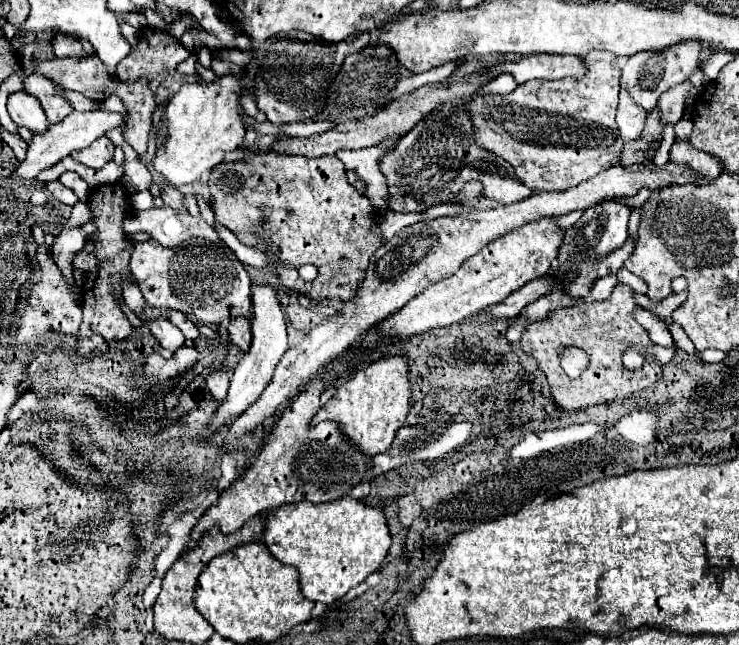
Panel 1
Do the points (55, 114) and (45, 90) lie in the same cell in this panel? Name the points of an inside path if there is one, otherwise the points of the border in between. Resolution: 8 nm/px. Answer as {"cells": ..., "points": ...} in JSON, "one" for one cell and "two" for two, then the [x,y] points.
{"cells":"one","points":[[48,99]]}

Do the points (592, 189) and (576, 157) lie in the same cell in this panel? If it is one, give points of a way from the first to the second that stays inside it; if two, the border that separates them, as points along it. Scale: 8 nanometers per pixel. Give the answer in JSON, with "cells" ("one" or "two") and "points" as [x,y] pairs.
{"cells":"two","points":[[534,193],[568,190],[573,188],[573,186],[579,186],[579,184],[594,178],[602,171],[622,163]]}

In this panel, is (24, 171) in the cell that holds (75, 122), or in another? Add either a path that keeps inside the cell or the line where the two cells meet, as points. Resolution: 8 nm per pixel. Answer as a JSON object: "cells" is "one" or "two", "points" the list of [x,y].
{"cells":"one","points":[[35,166]]}

